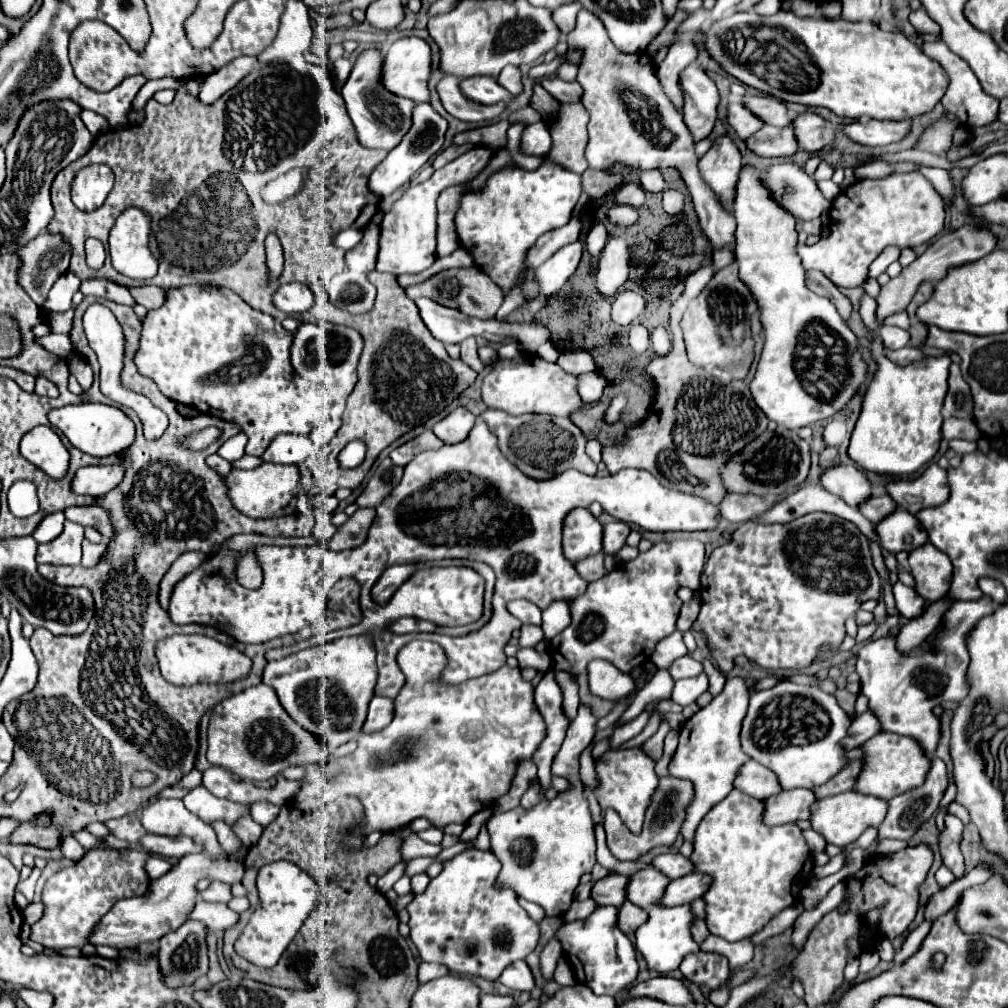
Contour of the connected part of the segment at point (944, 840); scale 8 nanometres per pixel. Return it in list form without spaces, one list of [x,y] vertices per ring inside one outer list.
[[[946,814],[946,830],[940,834],[940,854],[942,854],[944,866],[952,870],[956,878],[964,876],[964,858],[958,848],[958,842],[962,838],[962,828],[964,824],[960,822],[960,818]]]

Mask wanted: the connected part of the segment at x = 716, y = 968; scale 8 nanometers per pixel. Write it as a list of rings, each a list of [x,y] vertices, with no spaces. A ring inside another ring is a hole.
[[[700,950],[694,956],[684,958],[680,972],[690,982],[716,990],[728,978],[728,960],[726,956]]]

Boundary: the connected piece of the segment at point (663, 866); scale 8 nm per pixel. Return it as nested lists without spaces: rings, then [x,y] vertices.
[[[660,854],[654,856],[650,864],[668,878],[680,878],[692,870],[692,862],[682,854]]]

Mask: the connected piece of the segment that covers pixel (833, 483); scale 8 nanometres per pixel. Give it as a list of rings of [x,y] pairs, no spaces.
[[[836,464],[826,468],[824,474],[820,474],[820,484],[830,494],[840,496],[852,508],[856,508],[856,504],[860,504],[860,500],[868,498],[872,492],[864,472],[848,464]]]

